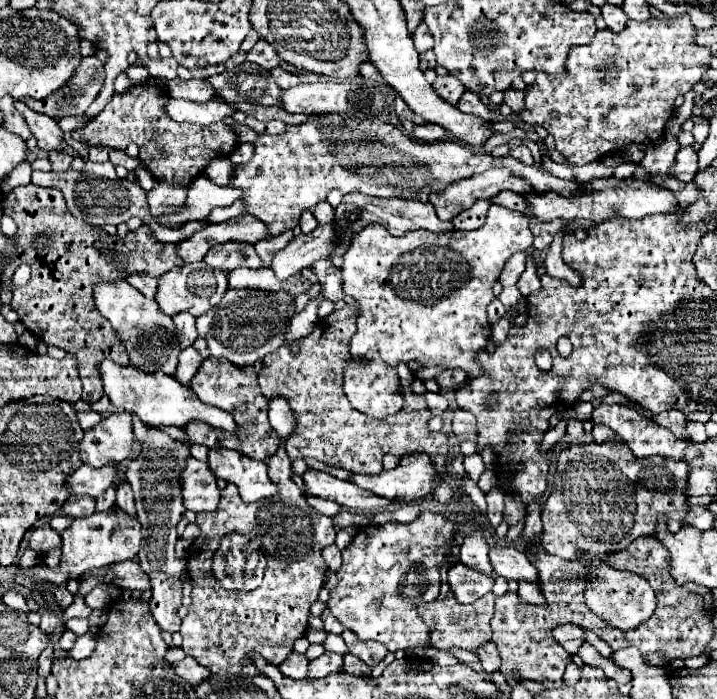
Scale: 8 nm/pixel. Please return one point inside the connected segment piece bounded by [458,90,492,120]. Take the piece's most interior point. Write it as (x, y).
(470, 103)

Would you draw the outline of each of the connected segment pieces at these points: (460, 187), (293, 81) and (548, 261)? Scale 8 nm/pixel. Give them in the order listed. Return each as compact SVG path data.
M492 168L480 176L470 176L466 180L448 184L442 192L430 194L428 202L436 208L436 216L440 220L452 220L462 210L470 208L476 200L490 200L502 190L512 190L518 194L534 192L534 188L524 182L524 178L514 176L506 168Z
M272 68L272 70L270 70L270 74L274 76L276 84L278 84L282 90L286 90L286 88L292 88L292 86L296 86L296 84L300 82L300 78L298 78L296 74L290 74L290 72L282 70L282 68Z
M560 230L560 232L554 236L554 240L552 240L550 248L548 248L548 254L546 254L546 258L544 258L544 266L546 266L546 274L550 274L552 278L570 280L570 278L572 278L572 270L570 270L570 266L564 264L562 256L560 256L564 234L566 234L566 232Z

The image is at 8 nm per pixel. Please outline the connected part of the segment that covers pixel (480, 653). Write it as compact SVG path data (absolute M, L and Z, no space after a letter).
M492 642L482 644L476 650L476 656L480 658L480 664L482 664L484 672L496 672L500 668L500 654L498 654L496 644L492 644Z

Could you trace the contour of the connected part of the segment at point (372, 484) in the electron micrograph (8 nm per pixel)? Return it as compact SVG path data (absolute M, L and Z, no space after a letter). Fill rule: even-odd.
M412 454L402 456L400 466L390 472L380 472L376 476L352 474L350 482L388 500L412 502L418 498L426 498L434 490L434 476L436 470L432 470L430 456Z

